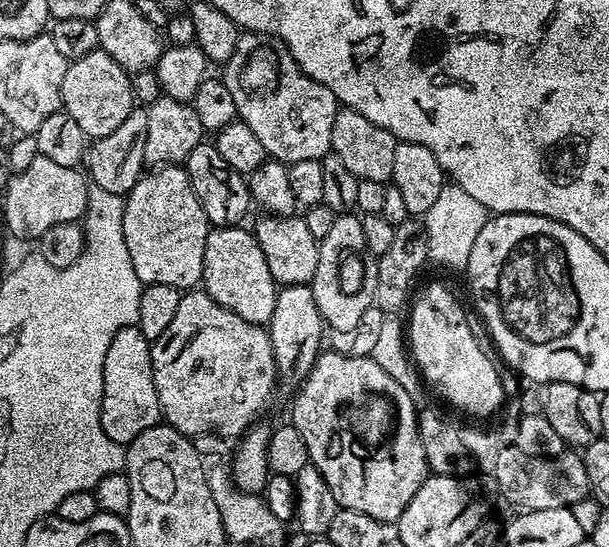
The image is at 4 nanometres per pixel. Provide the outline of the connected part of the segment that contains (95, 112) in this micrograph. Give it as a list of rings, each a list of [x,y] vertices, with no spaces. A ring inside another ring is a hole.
[[[104,49],[89,51],[64,68],[63,79],[58,82],[57,93],[61,98],[61,109],[77,122],[77,127],[94,139],[109,135],[129,115],[136,104],[131,93],[131,79]]]

